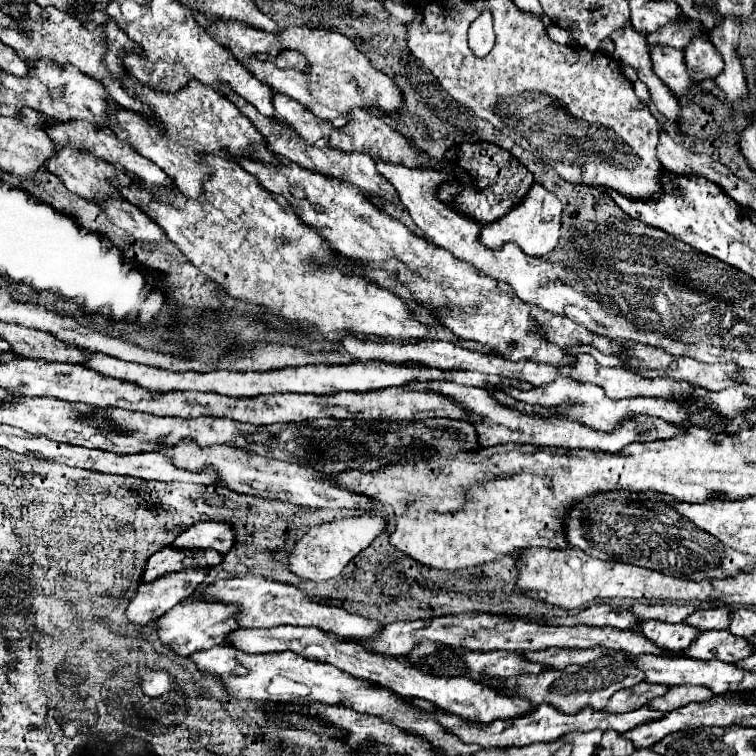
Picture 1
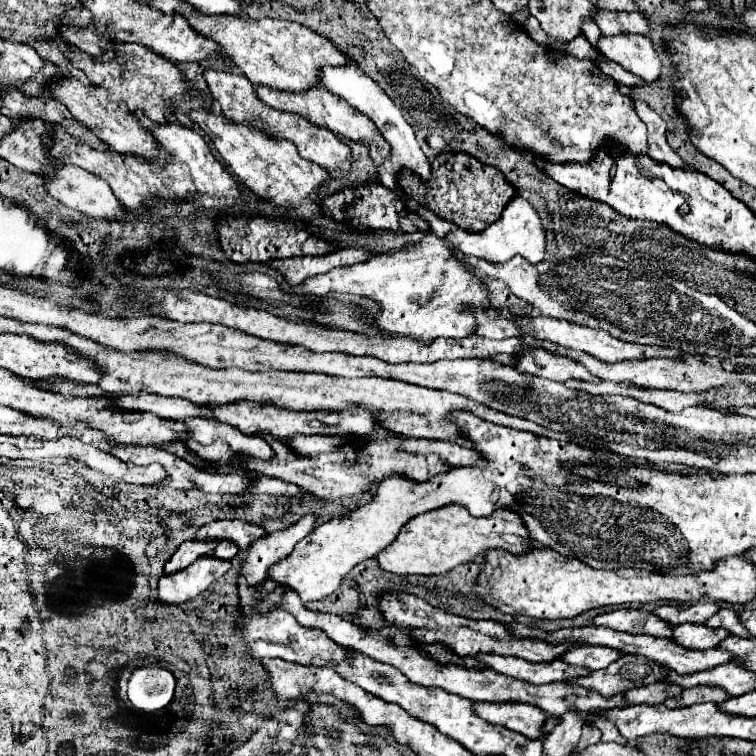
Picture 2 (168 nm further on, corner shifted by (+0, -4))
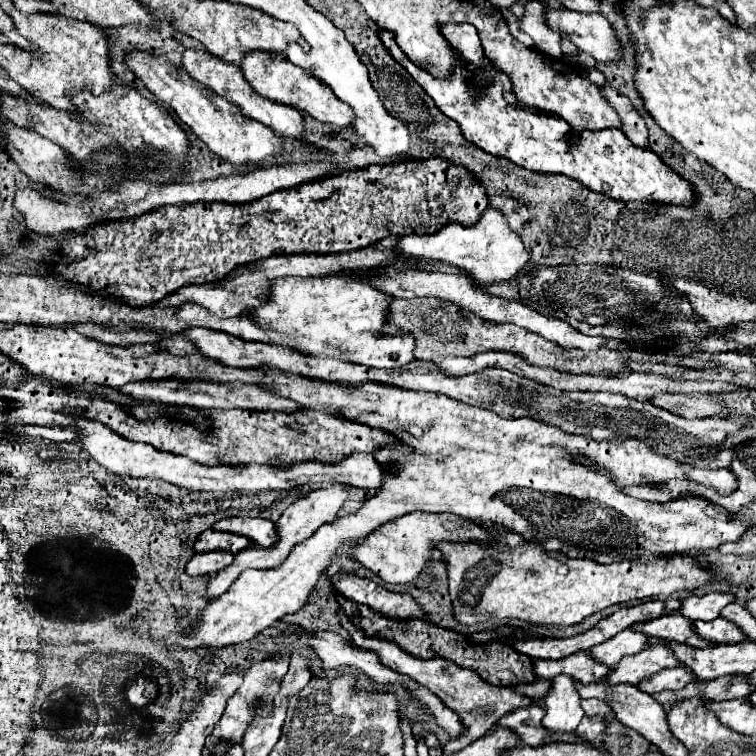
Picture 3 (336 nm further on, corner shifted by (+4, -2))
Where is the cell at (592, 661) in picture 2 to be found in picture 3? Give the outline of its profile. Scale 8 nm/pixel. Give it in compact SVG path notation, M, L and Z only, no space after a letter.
M627 629L627 631L617 633L613 639L607 639L605 643L591 647L589 653L593 655L595 661L599 661L607 667L613 667L621 657L641 651L645 647L645 639L647 639L647 635Z

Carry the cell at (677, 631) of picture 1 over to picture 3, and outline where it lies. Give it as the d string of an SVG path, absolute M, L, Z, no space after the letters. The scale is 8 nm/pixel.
M717 617L715 621L709 621L709 623L697 621L697 623L693 623L693 631L701 639L705 639L705 641L709 641L713 645L719 645L719 643L739 643L739 641L745 639L743 631L735 623L731 623L727 619L721 619L721 617Z

